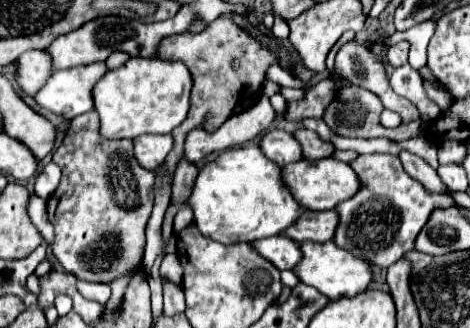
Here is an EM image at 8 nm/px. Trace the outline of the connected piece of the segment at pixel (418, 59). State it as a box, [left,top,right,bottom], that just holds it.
[390,19,436,74]

